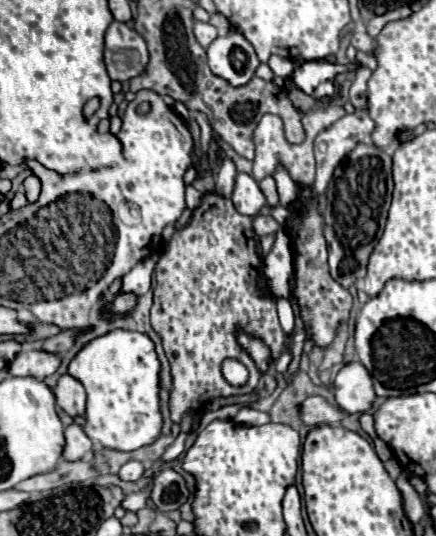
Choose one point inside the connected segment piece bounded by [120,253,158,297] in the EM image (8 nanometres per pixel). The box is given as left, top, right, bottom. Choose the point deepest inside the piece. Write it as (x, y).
(137, 282)

